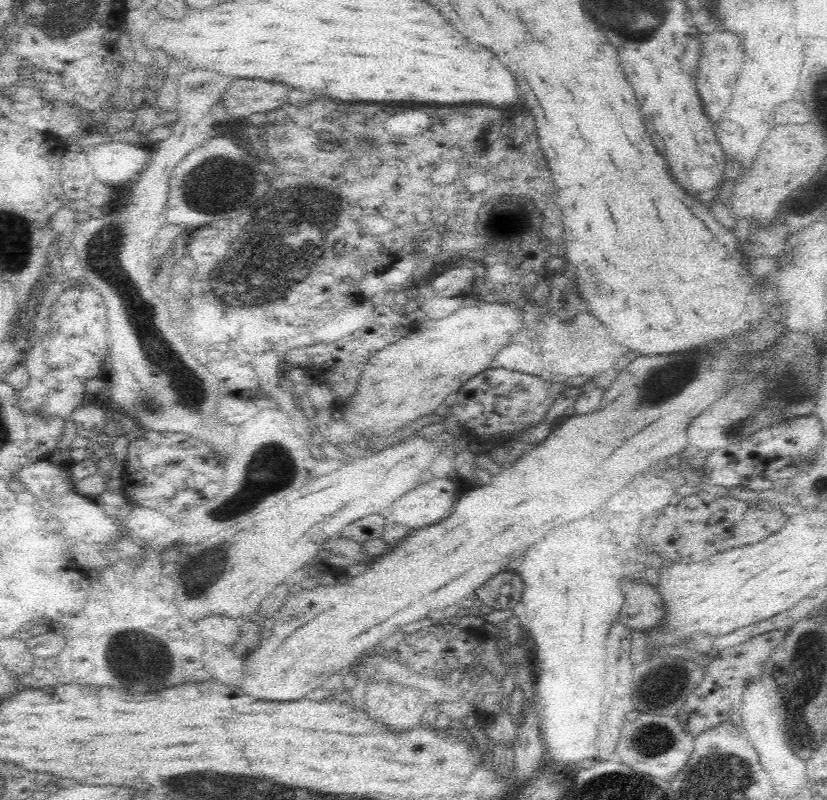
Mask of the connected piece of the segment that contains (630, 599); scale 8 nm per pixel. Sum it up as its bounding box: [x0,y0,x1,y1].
[619,579,665,633]

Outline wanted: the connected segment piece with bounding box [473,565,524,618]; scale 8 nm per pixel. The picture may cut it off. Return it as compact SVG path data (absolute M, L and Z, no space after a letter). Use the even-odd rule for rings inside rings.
M509 565L476 589L473 601L482 601L500 616L513 618L513 612L520 607L522 592L524 583L520 574Z

